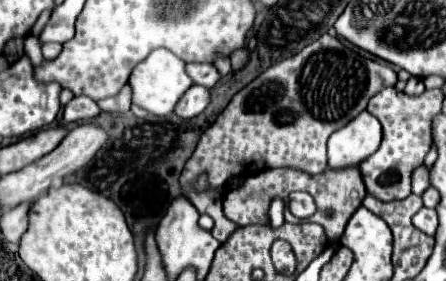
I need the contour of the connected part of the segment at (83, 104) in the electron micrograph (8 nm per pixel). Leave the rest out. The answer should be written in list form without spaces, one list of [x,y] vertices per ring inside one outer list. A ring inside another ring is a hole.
[[[78,95],[64,107],[64,125],[74,123],[74,121],[90,121],[98,113],[100,113],[100,107],[96,105],[94,99],[86,95]]]

